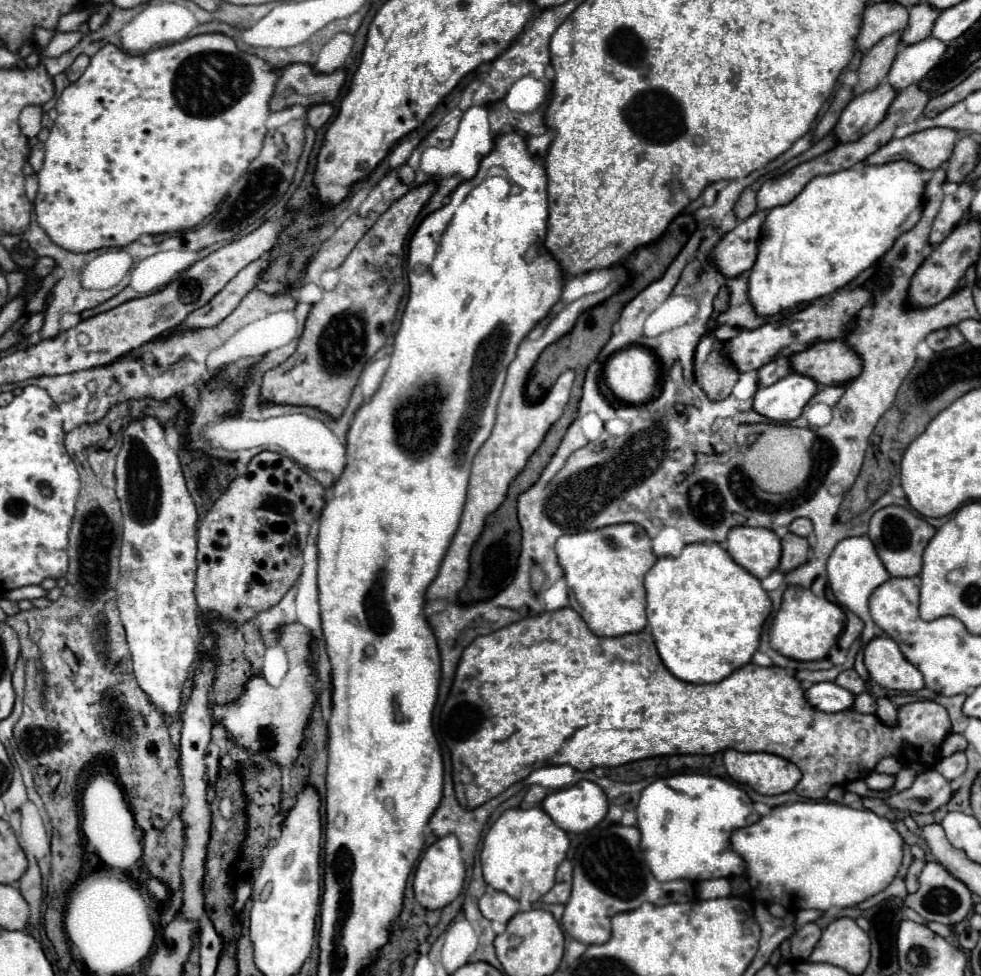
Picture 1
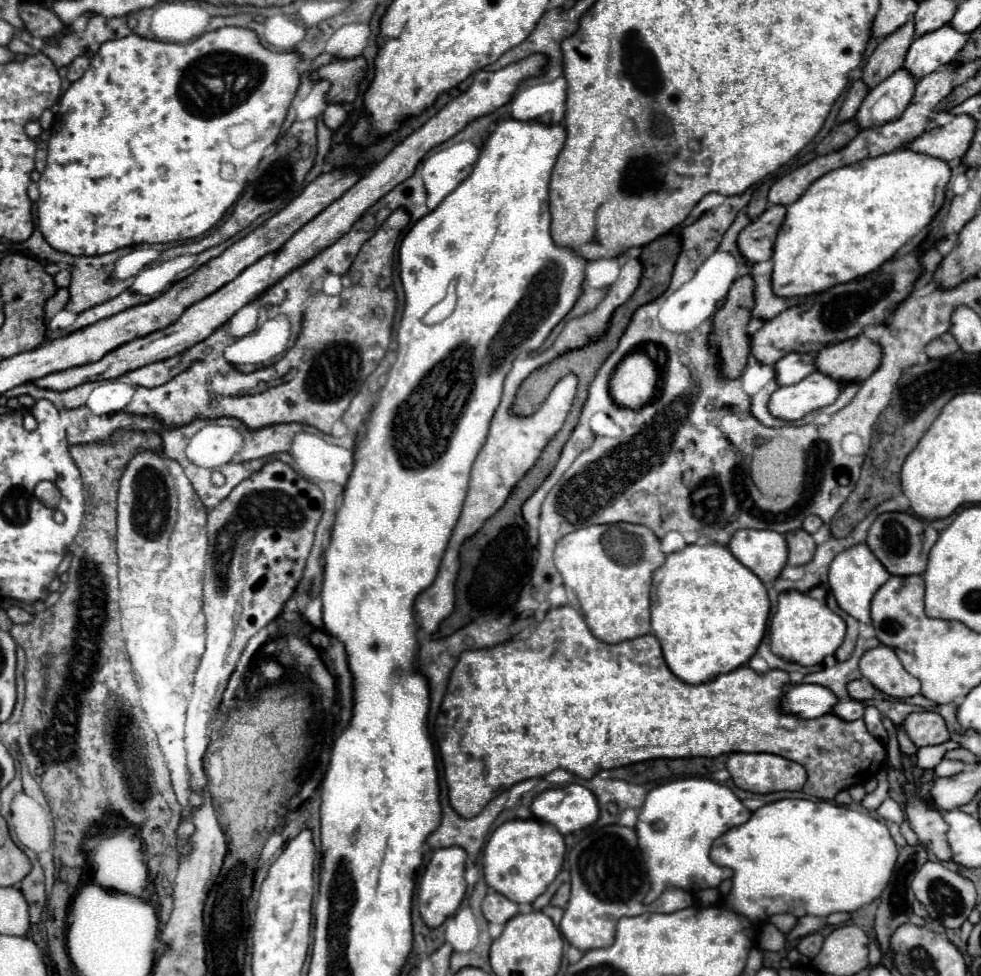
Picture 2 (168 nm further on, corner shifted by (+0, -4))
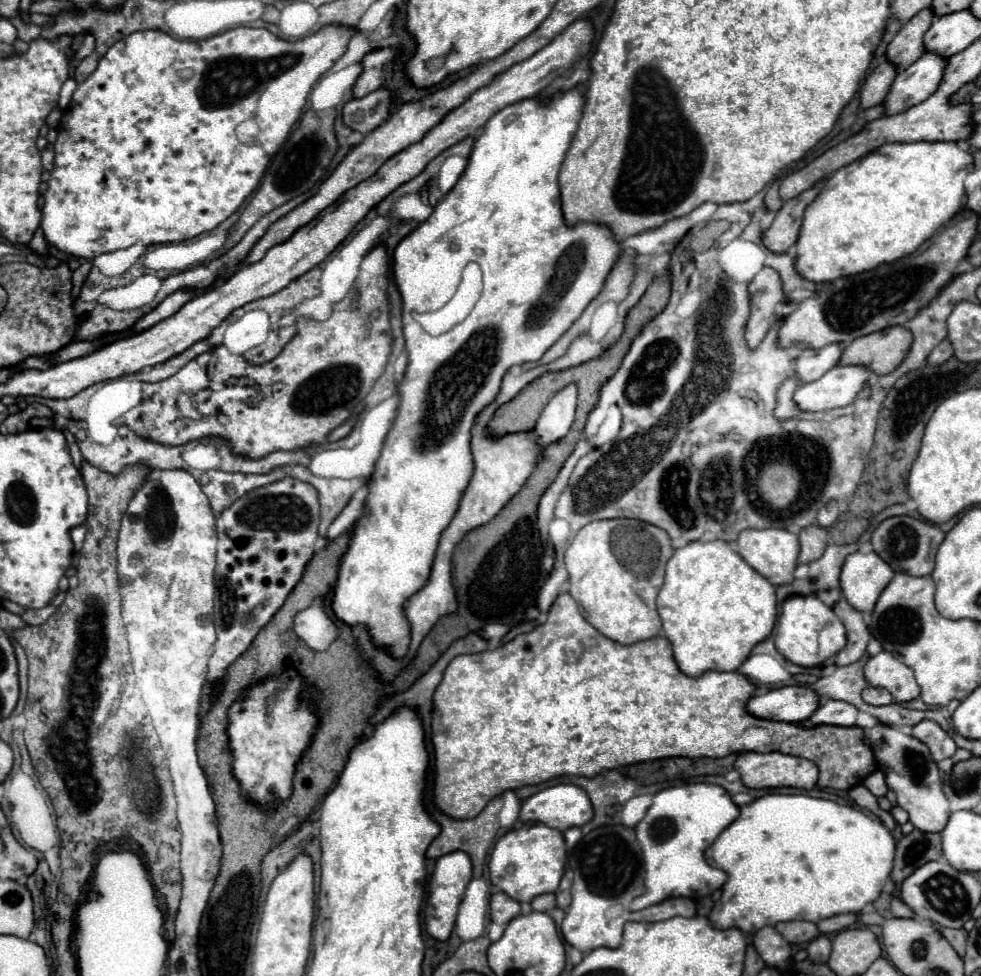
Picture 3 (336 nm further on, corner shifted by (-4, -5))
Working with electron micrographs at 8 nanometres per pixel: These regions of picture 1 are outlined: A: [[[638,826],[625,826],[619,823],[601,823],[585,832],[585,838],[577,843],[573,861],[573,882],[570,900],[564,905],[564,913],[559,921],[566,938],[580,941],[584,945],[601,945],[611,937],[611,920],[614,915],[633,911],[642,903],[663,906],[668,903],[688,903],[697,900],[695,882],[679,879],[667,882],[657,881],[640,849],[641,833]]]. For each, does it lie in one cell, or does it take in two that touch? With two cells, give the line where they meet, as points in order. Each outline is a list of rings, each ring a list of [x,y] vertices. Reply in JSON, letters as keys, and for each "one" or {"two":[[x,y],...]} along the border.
{"A":"one"}

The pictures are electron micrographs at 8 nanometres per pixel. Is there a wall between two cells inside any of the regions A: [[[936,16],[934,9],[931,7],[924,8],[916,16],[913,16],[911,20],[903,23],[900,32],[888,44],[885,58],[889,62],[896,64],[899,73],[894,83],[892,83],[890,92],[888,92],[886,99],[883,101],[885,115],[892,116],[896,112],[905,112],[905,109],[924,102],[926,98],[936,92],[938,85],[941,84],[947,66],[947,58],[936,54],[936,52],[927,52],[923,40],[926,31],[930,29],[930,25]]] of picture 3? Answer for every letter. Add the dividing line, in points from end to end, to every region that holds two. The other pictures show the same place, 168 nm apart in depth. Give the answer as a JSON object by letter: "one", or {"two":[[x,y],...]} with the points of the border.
{"A":{"two":[[926,50],[913,61],[899,71]]}}

